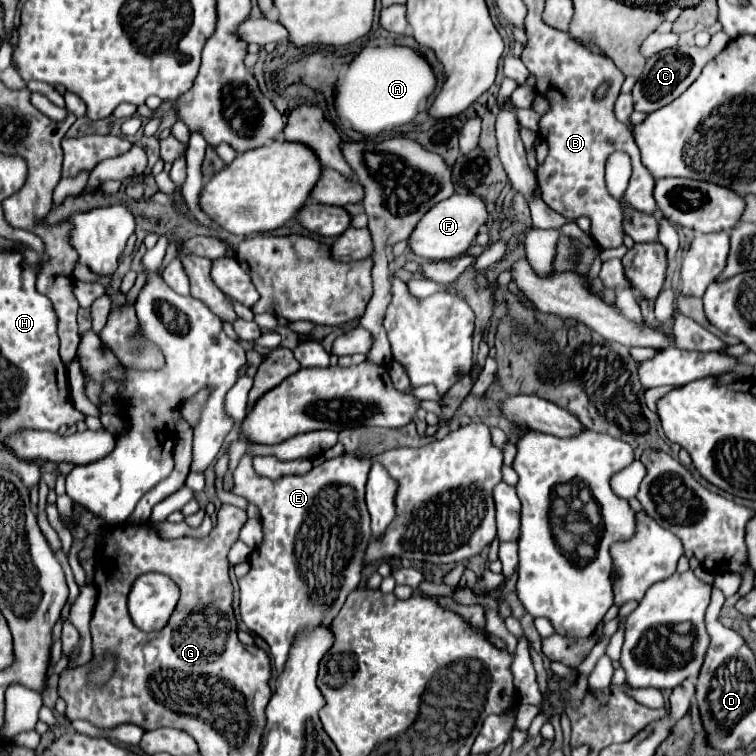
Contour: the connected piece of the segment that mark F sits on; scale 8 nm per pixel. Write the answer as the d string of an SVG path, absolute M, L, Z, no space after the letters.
M453 194L451 198L435 204L431 212L427 212L419 224L413 228L409 236L409 248L413 254L427 258L427 260L451 260L467 252L473 238L477 236L477 230L481 224L485 224L487 212L483 200L477 196L467 194Z

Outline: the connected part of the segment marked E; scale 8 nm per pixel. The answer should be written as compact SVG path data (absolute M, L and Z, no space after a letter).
M343 454L339 458L325 460L303 476L285 476L279 480L255 476L255 470L251 468L251 456L243 456L239 468L233 472L231 492L259 506L265 534L263 544L251 554L249 574L239 578L241 618L251 632L269 644L277 674L283 672L297 634L301 630L313 630L331 624L341 610L347 594L361 582L361 570L365 568L365 550L373 540L371 518L365 506L365 484L369 470L371 462L367 458Z

